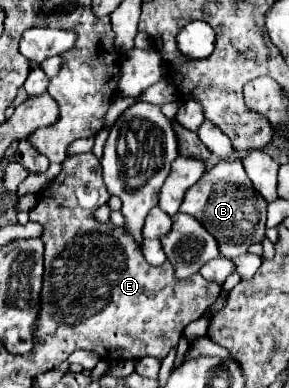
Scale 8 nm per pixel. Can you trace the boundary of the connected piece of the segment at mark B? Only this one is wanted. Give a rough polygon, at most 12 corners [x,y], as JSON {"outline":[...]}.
{"outline":[[239,160],[217,162],[181,212],[215,234],[221,256],[265,238],[267,202]]}

